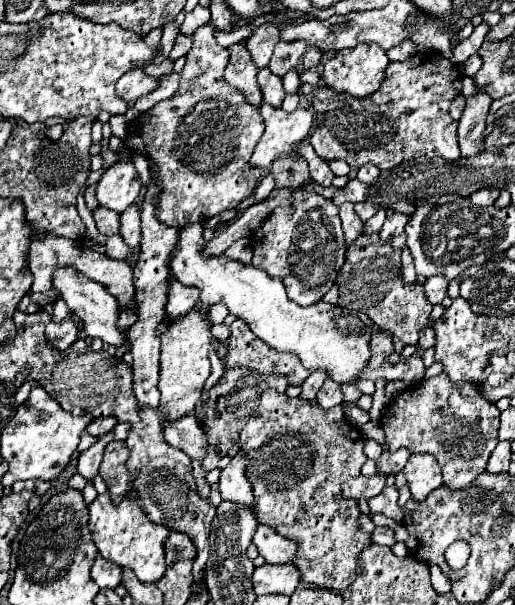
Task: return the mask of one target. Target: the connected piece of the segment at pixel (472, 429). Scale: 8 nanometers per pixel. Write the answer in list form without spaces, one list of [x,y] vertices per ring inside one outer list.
[[[443,372],[397,394],[387,404],[387,410],[381,418],[381,428],[387,434],[389,450],[407,448],[411,454],[433,454],[443,470],[443,484],[457,490],[465,488],[471,480],[485,472],[487,460],[499,444],[499,410],[481,396],[475,384],[453,384]]]

